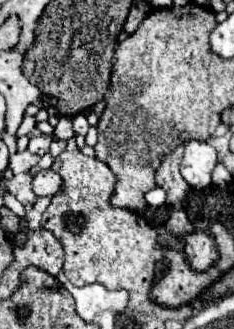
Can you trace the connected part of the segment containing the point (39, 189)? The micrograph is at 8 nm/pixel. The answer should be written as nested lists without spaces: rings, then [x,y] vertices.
[[[44,170],[34,176],[32,188],[36,196],[54,196],[62,190],[62,180],[54,170]]]

